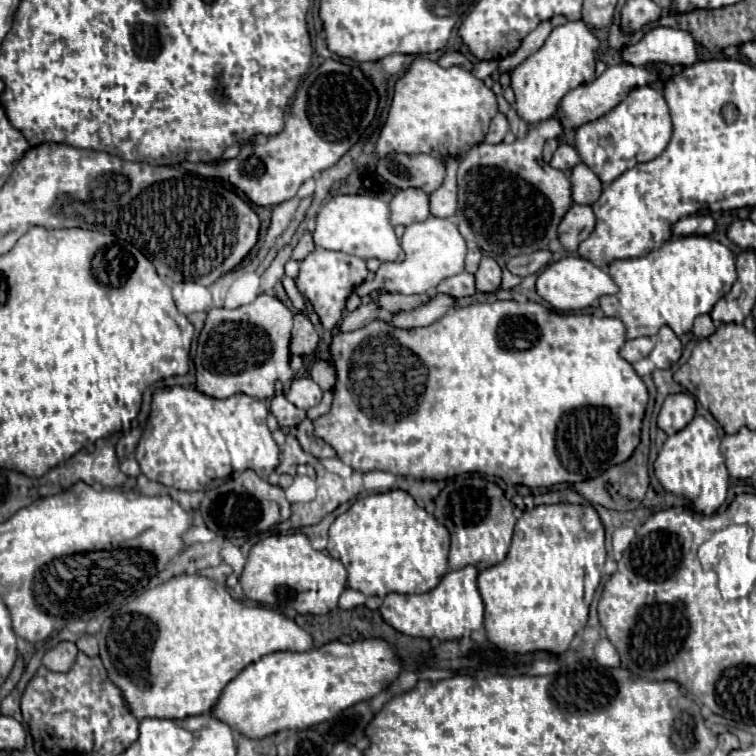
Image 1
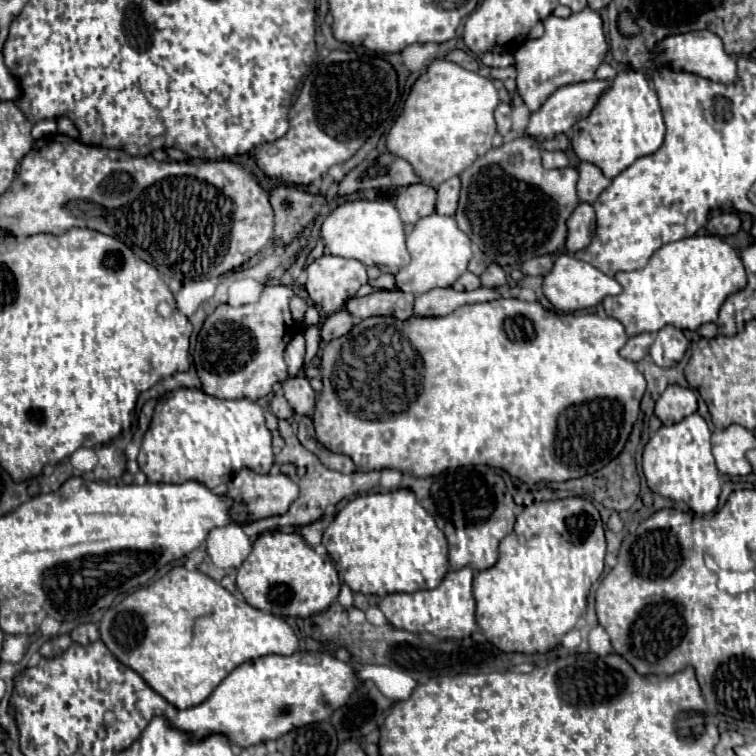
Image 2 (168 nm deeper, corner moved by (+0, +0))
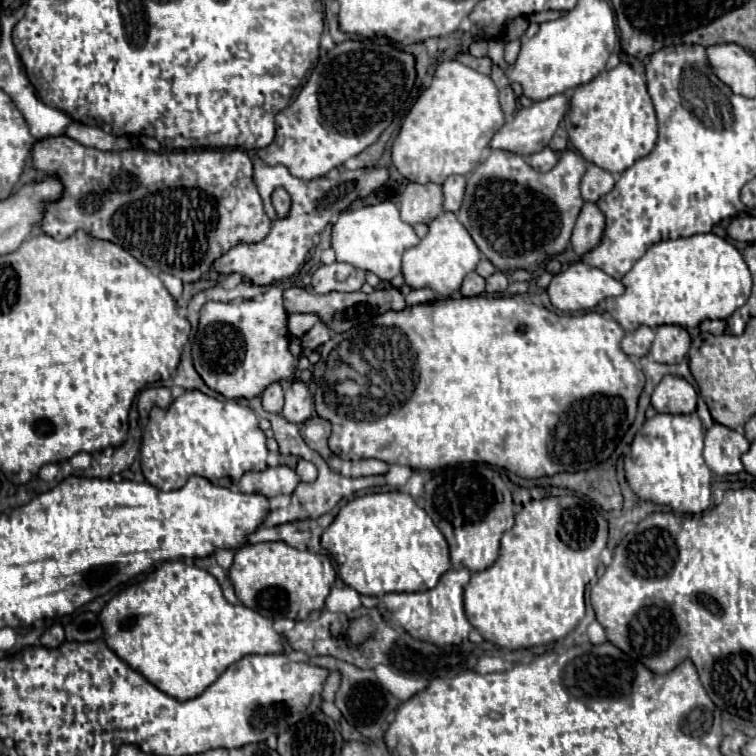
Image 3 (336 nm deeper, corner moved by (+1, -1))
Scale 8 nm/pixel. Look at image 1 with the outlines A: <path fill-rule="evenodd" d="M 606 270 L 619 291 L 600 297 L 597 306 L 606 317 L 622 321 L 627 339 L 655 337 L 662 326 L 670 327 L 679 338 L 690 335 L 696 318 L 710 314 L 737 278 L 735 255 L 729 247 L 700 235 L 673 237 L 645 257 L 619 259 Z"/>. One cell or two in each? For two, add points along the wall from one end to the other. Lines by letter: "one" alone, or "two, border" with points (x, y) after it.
A: one

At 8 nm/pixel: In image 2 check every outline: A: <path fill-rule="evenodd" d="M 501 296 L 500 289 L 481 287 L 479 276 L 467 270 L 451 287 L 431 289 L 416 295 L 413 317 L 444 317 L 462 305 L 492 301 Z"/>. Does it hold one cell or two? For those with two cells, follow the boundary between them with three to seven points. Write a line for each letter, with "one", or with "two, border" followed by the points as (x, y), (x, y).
A: two, border (450, 287), (458, 291), (480, 287)

